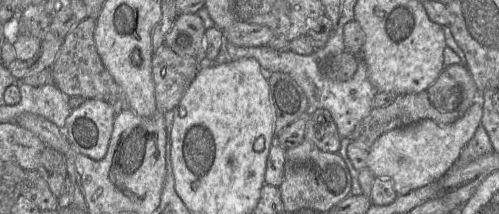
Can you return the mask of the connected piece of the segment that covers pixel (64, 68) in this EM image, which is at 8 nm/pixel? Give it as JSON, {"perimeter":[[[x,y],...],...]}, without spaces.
{"perimeter":[[[86,18],[67,34],[50,69],[52,81],[61,92],[70,97],[103,100],[111,105],[115,114],[119,114],[130,108],[125,93],[106,69],[98,54],[94,39],[95,28],[96,20]]]}

